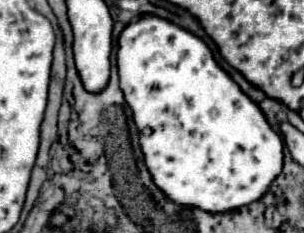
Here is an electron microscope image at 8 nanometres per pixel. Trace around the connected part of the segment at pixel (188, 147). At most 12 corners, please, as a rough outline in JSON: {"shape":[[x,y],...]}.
{"shape":[[141,16],[117,68],[169,202],[263,198],[283,140],[201,38]]}

